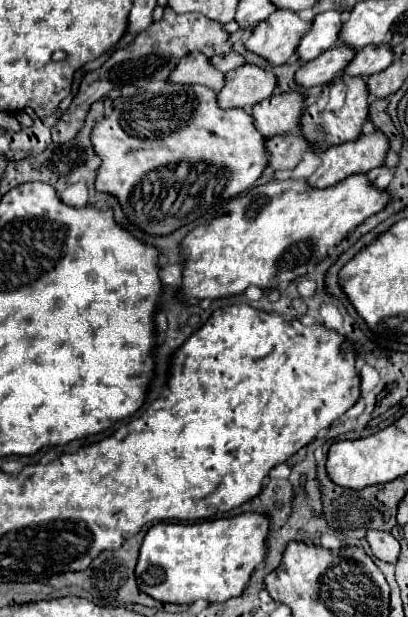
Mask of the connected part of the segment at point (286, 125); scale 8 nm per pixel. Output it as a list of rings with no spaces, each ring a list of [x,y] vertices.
[[[277,91],[269,99],[257,103],[251,115],[257,123],[257,129],[263,135],[273,137],[279,133],[299,131],[303,109],[305,109],[305,95],[297,91],[289,91],[289,93]]]

